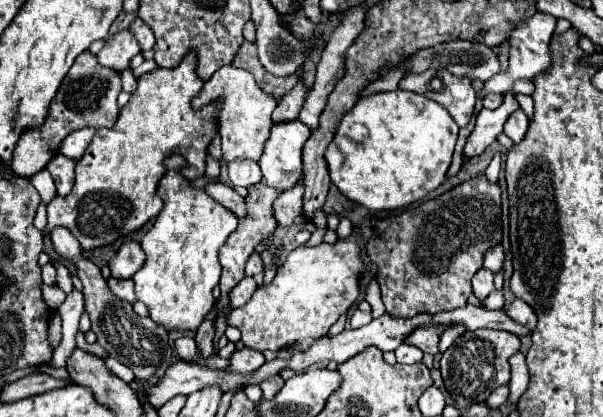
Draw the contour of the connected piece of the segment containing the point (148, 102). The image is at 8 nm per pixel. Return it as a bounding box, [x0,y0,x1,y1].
[47,55,217,249]

